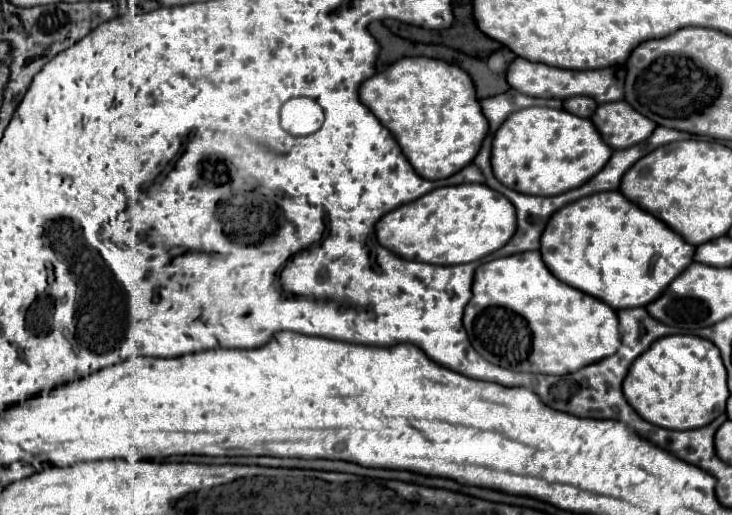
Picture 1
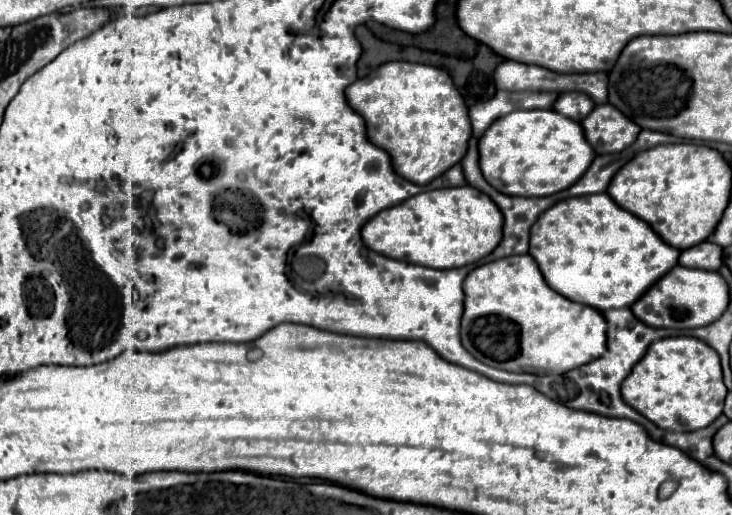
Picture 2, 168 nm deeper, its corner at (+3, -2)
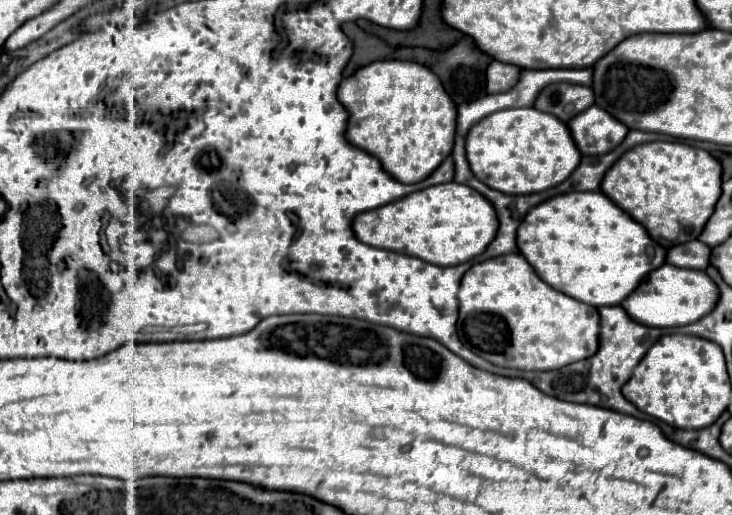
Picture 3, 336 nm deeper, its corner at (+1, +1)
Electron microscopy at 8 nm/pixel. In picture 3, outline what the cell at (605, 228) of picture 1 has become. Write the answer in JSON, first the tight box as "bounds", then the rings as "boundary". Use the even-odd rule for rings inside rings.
{"bounds":[517,191,665,307],"boundary":[[[571,191],[539,203],[521,221],[517,247],[547,285],[593,307],[621,305],[653,269],[665,263],[665,249],[601,191]]]}

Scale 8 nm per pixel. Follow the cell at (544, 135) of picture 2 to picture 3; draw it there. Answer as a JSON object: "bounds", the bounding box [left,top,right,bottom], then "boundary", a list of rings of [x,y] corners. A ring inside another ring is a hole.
{"bounds":[465,107,581,193],"boundary":[[[533,107],[503,109],[473,125],[465,137],[465,153],[473,175],[487,187],[509,193],[539,193],[563,183],[581,161],[569,129],[557,117]]]}

